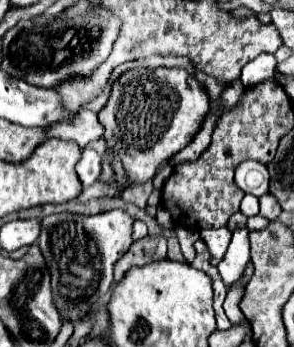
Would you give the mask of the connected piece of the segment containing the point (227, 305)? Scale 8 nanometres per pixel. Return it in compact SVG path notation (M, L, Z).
M250 261L247 264L243 278L237 283L235 283L231 287L230 291L227 293L227 297L223 304L223 308L227 317L230 319L232 325L241 323L241 321L244 321L245 319L245 316L242 314L242 311L240 310L239 304L244 294L245 285L248 283L248 281L251 279L253 275L253 270L253 264Z

